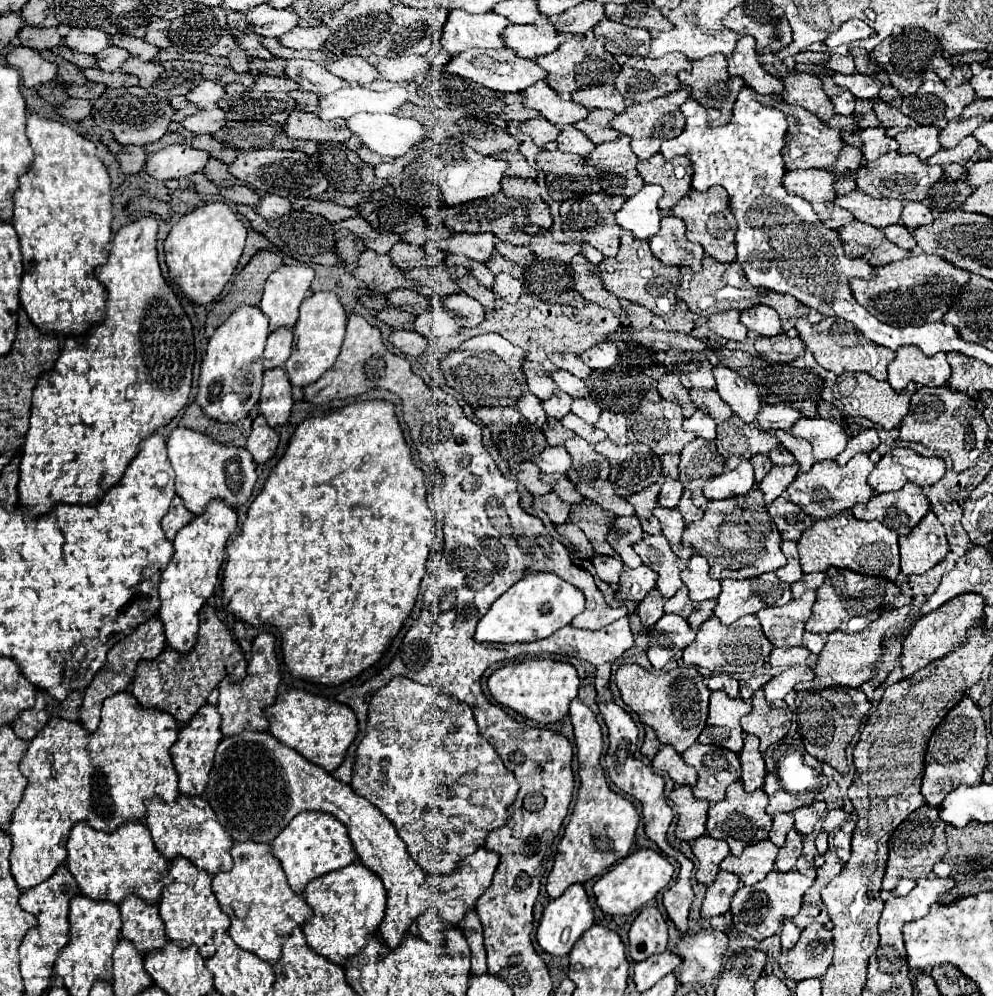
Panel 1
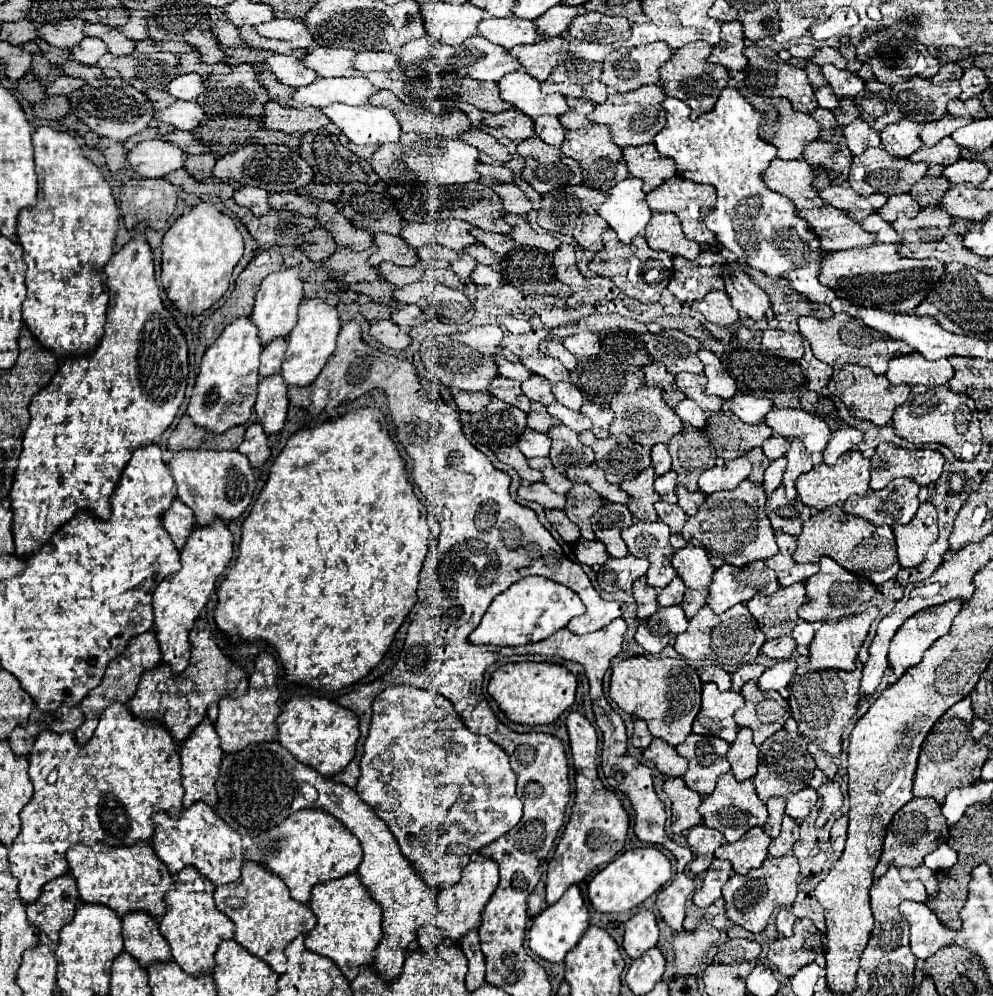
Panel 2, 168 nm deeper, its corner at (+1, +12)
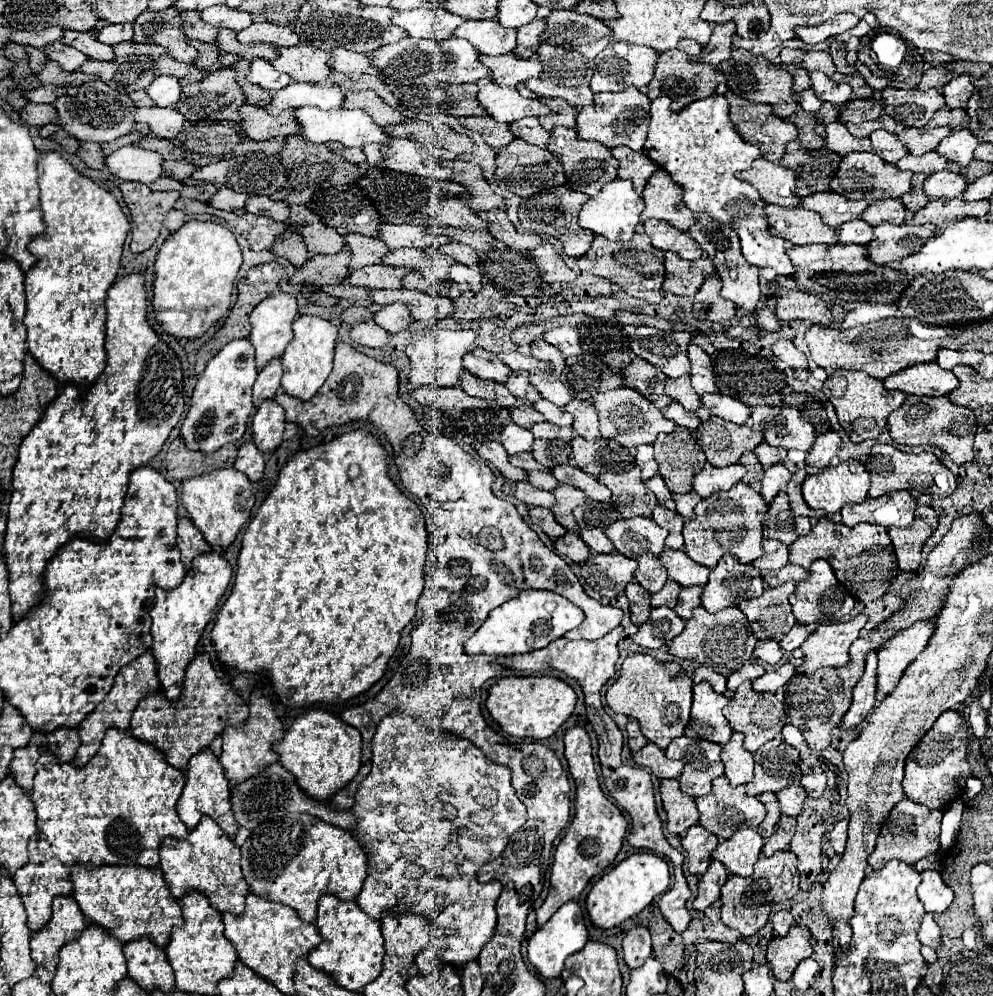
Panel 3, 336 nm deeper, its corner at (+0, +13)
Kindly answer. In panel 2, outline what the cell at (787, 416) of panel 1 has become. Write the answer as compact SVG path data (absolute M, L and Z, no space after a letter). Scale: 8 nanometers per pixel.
M738 393L734 399L724 401L728 403L730 411L740 417L742 421L748 421L750 425L758 425L766 419L766 413L772 411L772 401L766 397L754 397L754 395L742 395Z

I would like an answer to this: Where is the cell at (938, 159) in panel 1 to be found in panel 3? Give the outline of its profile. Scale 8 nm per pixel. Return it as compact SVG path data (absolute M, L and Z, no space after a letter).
M935 150L923 154L923 156L911 156L907 154L903 160L899 160L895 166L899 170L909 170L909 172L921 172L921 174L935 174L945 170L947 160L943 160L943 156L939 156Z

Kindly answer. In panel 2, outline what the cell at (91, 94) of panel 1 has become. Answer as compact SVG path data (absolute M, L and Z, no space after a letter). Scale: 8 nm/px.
M60 75L56 81L52 81L46 89L46 95L52 97L52 95L70 95L74 89L80 89L86 81L84 79L74 79L74 77L68 77L68 75Z

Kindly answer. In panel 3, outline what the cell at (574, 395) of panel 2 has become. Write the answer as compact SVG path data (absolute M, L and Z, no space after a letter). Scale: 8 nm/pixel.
M539 372L539 374L531 374L529 376L529 384L541 394L541 398L547 398L549 402L553 402L555 406L567 406L571 400L569 390L565 388L565 384L561 380L557 380L551 372Z

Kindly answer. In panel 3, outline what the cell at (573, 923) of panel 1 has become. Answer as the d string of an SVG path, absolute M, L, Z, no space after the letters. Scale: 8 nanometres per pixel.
M567 902L563 904L549 920L543 928L539 928L531 940L529 940L529 962L533 964L533 968L543 976L543 978L559 978L561 970L563 970L563 962L567 960L567 956L579 952L585 944L587 944L589 936L587 936L587 928L583 922L583 912L579 908L577 902Z

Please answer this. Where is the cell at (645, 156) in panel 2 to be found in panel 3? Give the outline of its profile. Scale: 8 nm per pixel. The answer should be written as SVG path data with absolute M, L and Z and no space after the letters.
M613 148L611 150L613 158L619 162L619 170L617 170L617 178L619 180L631 180L633 188L637 194L643 192L649 176L657 170L657 166L653 164L653 160L643 152L635 152L631 148Z

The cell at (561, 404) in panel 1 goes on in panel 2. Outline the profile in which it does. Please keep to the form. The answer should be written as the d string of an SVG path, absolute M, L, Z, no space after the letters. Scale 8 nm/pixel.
M534 375L528 381L524 381L522 391L526 393L526 397L530 401L538 401L542 405L550 405L550 403L556 401L550 381L546 381L546 377L540 377L540 375Z

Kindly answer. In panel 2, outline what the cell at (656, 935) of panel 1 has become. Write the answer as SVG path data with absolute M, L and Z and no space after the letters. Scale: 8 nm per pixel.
M642 909L626 921L622 947L630 959L636 959L650 947L656 947L658 937L660 929L656 925L656 915L650 909Z

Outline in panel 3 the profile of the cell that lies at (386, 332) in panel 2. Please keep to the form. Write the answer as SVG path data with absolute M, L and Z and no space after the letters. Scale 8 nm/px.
M373 320L355 324L351 328L351 340L357 342L357 344L361 344L361 346L383 348L387 344L387 338L389 338L389 334L383 332L383 328L379 328Z

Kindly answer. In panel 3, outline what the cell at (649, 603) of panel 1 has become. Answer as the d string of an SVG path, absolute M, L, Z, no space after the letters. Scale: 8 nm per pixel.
M629 582L625 588L625 596L631 604L631 622L633 624L643 624L643 620L647 620L651 604L649 604L649 594L637 584L637 582Z

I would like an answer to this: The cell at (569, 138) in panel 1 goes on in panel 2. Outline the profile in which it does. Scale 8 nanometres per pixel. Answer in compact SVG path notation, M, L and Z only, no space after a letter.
M542 115L534 123L536 123L534 129L542 141L546 141L550 145L562 145L562 141L566 137L566 127L560 123L558 117Z

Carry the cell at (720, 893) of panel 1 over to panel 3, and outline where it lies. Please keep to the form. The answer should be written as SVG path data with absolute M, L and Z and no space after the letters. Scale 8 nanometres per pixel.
M713 860L713 862L709 864L707 872L701 876L701 880L699 880L699 884L697 884L697 886L699 886L699 892L697 892L695 900L693 900L693 908L695 908L695 910L705 910L705 908L709 908L713 902L717 902L717 900L719 900L721 886L725 884L727 878L729 878L727 868L725 868L721 862Z

